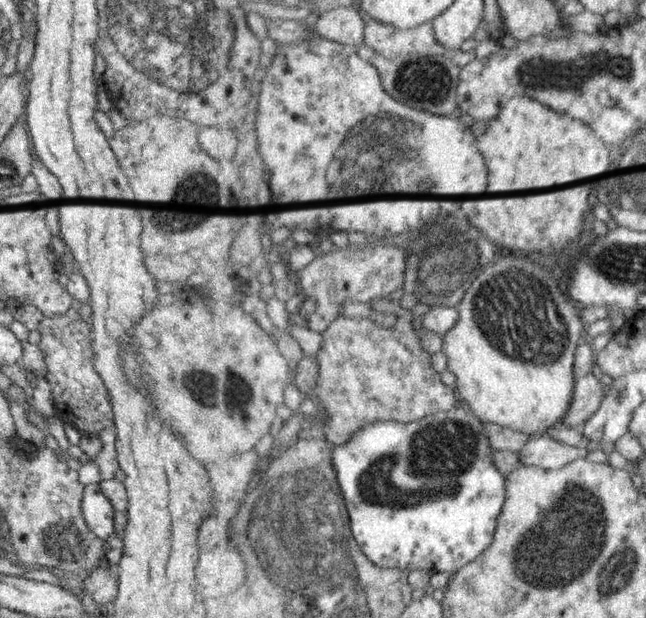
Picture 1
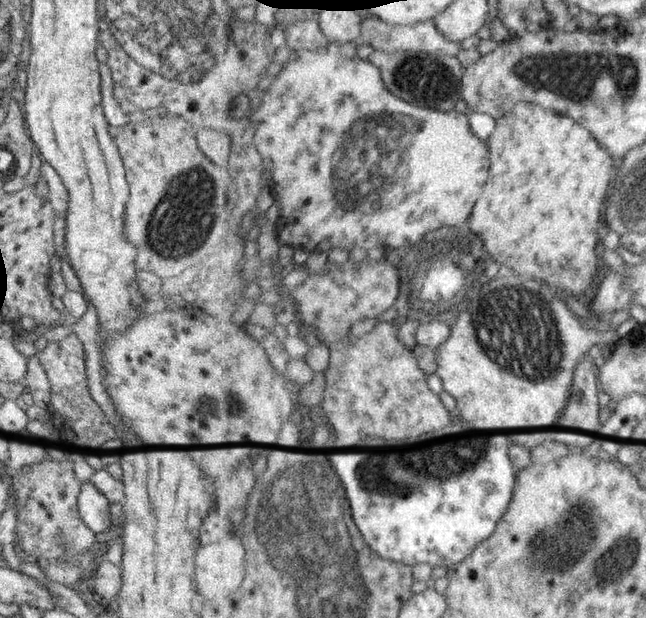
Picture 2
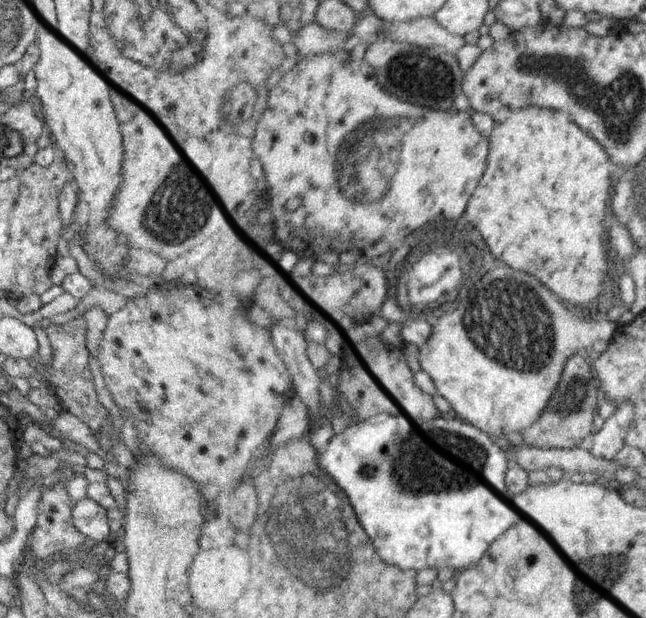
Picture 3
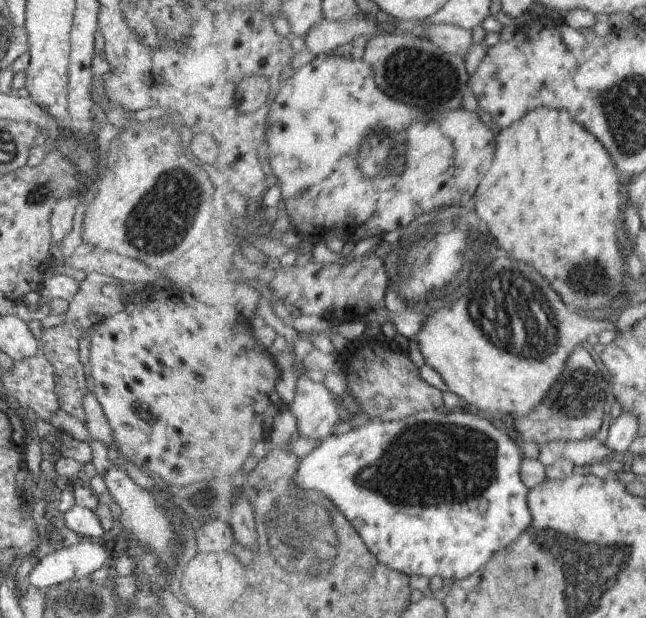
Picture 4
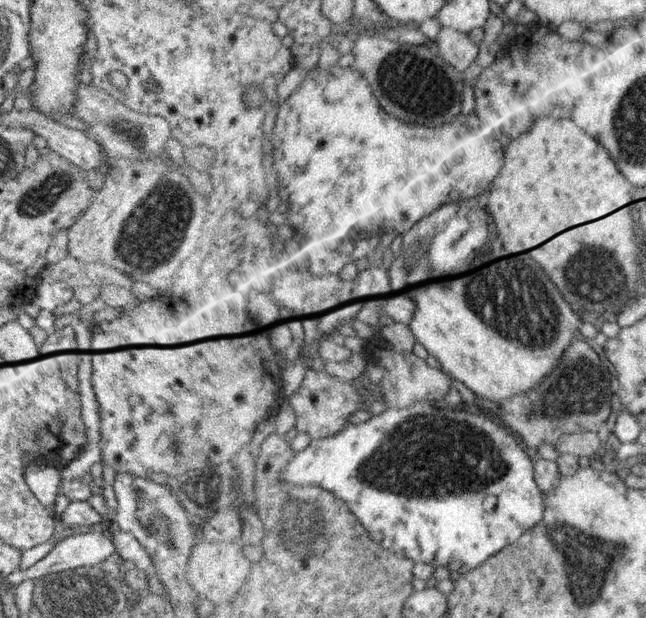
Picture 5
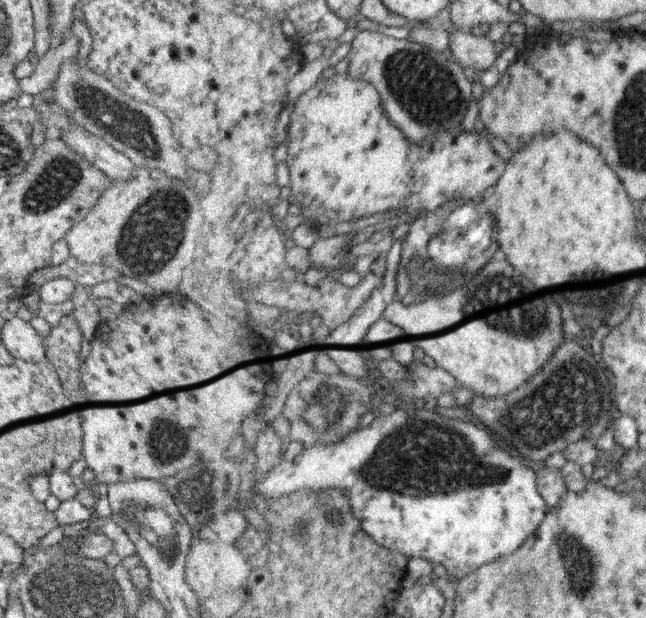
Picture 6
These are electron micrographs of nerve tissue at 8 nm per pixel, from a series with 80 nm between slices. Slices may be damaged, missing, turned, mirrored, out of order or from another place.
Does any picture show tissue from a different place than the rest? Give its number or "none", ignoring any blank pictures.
none

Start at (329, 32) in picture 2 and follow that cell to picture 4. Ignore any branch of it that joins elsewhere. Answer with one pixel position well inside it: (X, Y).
(341, 5)

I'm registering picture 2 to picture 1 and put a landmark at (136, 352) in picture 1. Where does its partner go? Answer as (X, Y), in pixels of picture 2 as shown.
(136, 371)

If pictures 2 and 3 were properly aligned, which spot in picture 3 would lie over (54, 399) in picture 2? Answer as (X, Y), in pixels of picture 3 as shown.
(59, 380)

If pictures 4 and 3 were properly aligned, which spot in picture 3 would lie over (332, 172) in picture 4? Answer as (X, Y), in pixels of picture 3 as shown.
(326, 178)

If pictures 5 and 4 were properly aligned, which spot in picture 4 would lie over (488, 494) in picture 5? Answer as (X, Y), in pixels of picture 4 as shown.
(485, 501)

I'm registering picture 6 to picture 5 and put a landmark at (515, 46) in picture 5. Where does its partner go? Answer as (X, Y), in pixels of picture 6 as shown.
(519, 42)

